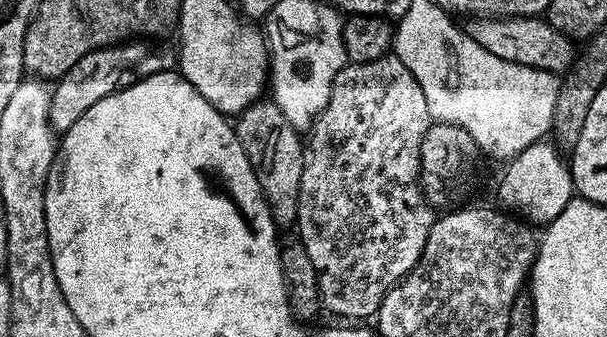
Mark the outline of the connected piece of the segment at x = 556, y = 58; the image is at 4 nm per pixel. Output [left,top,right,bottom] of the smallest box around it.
[464,16,575,74]

